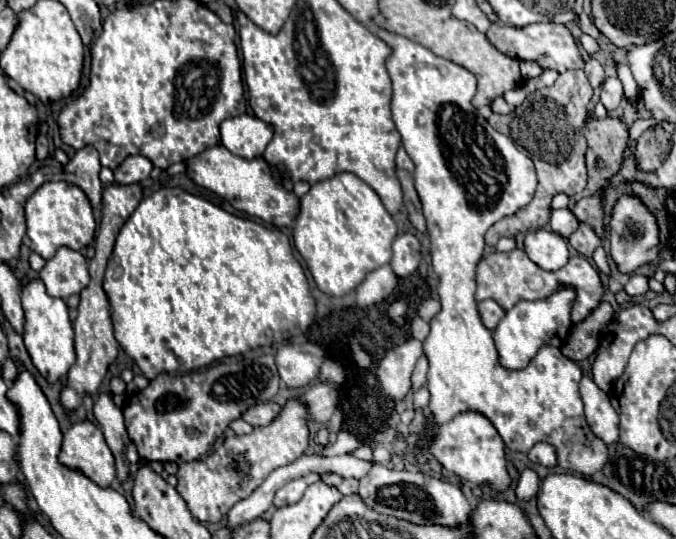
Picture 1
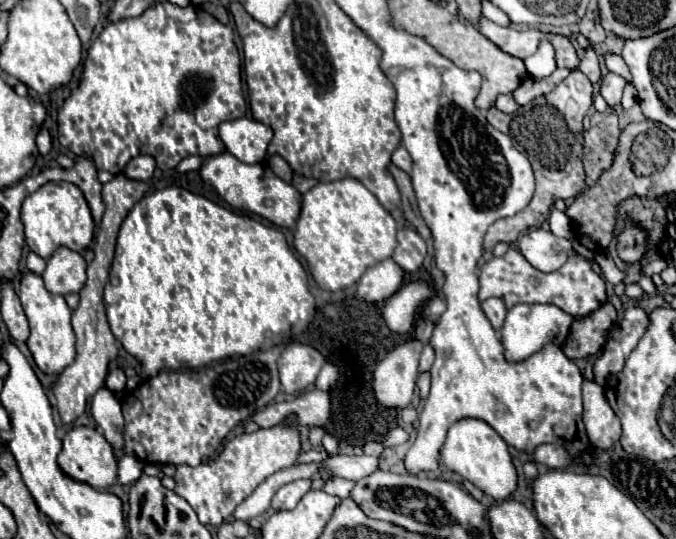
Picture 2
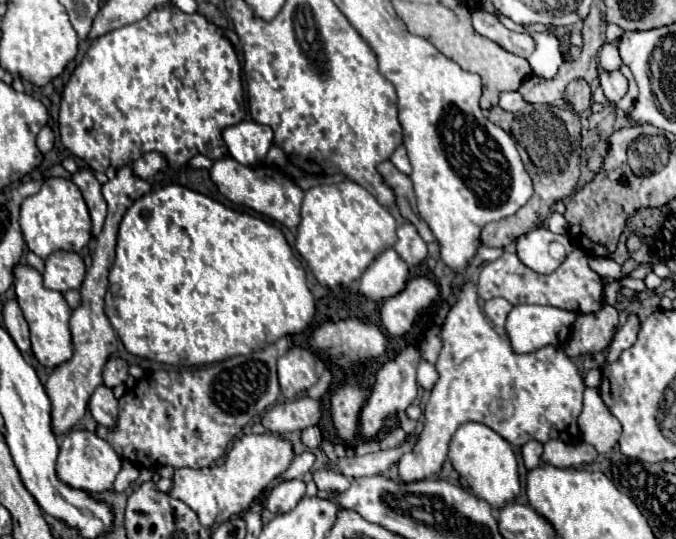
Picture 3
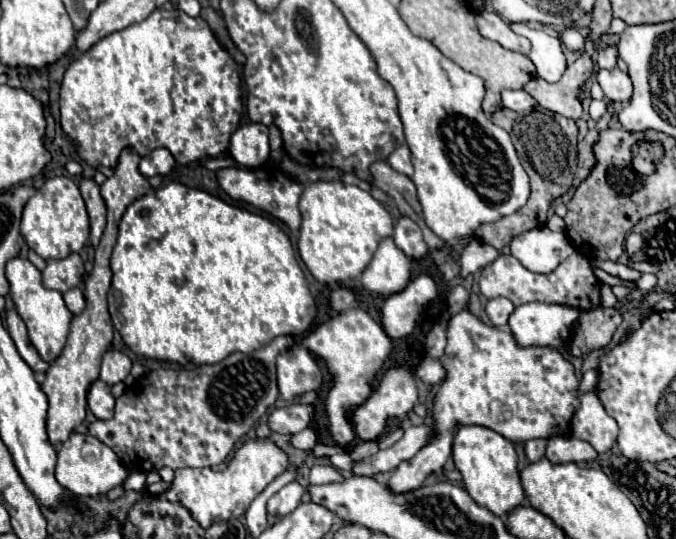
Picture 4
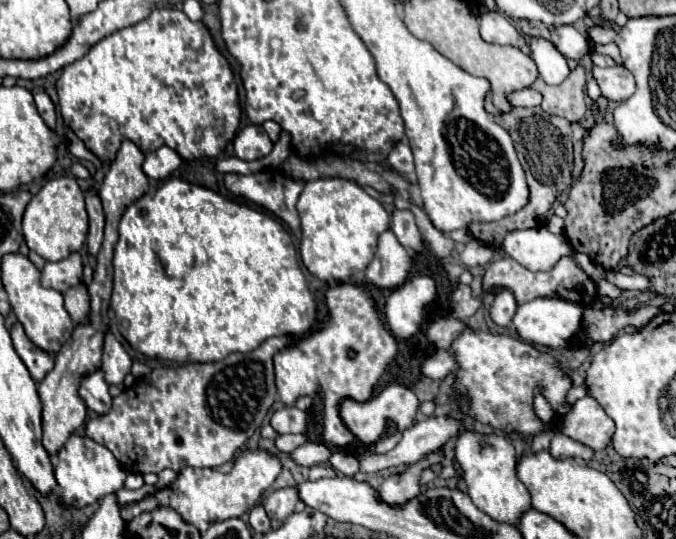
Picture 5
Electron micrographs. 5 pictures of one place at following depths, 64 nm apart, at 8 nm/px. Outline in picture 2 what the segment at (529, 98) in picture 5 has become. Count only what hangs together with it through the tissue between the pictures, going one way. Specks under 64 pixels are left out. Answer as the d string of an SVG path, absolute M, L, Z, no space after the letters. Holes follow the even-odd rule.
M502 94L502 96L496 100L496 108L502 110L502 112L506 112L506 114L512 114L512 112L516 112L516 110L520 108L520 104L518 104L510 94Z

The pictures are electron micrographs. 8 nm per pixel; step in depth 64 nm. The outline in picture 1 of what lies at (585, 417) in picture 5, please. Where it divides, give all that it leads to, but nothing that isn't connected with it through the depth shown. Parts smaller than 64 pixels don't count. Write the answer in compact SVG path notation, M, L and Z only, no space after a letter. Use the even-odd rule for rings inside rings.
M584 376L580 382L580 394L586 420L594 436L598 436L606 446L618 442L618 414L612 408L608 394L588 376Z

